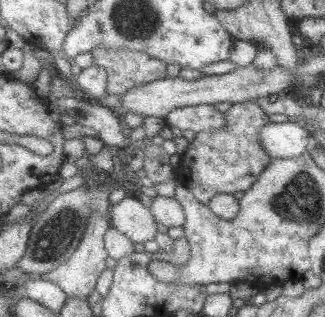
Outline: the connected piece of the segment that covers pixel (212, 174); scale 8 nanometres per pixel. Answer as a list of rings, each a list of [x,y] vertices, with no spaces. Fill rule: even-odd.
[[[256,100],[233,103],[225,114],[229,118],[229,124],[225,128],[216,132],[200,132],[195,140],[187,145],[183,156],[177,158],[178,178],[184,185],[190,186],[190,189],[197,194],[198,199],[208,206],[211,206],[211,201],[217,195],[251,190],[270,165],[276,161],[262,141],[262,129],[272,123],[272,117]]]

